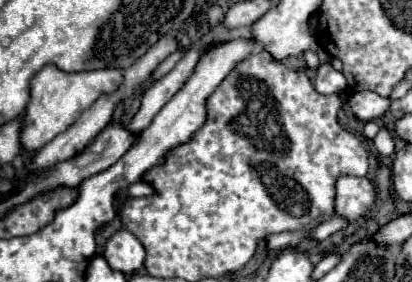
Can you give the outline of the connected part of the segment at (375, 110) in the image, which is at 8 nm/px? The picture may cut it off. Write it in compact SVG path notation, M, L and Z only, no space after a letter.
M355 91L347 103L351 113L363 123L383 117L389 109L389 97L381 97L375 91Z

